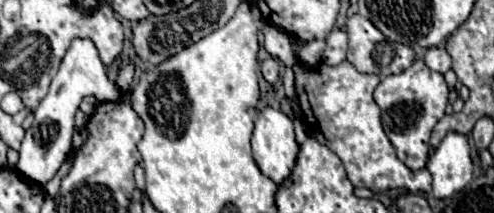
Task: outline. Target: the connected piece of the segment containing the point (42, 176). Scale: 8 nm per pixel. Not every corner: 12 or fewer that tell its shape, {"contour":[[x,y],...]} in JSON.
{"contour":[[73,41],[19,147],[43,187],[73,149],[83,97],[121,97],[93,41]]}

